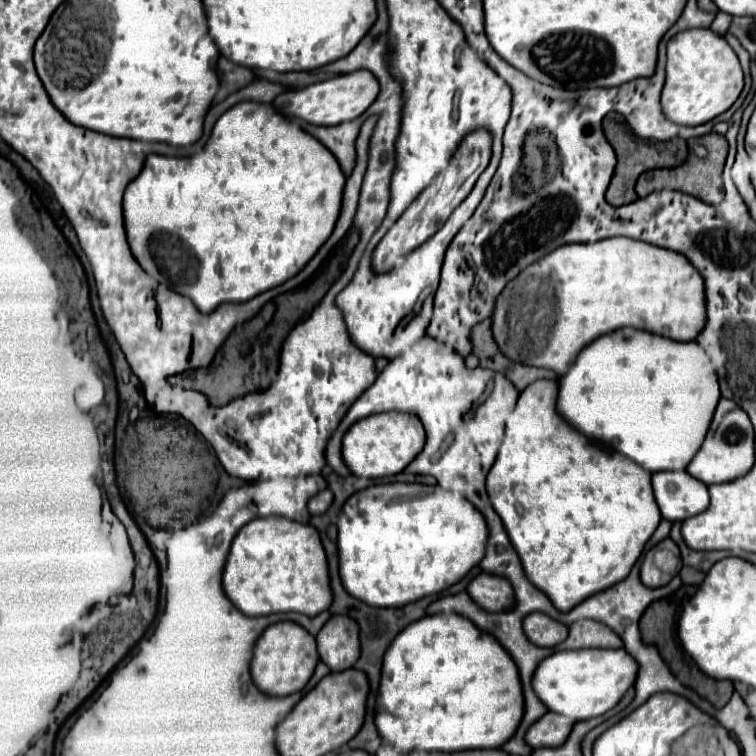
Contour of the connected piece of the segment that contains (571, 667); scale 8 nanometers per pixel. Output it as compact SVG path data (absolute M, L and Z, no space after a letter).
M559 650L547 656L535 670L531 686L549 712L563 714L573 722L589 720L611 710L635 682L637 662L623 650Z

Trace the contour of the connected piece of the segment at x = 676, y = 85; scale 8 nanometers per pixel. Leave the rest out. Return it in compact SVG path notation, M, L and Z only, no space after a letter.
M683 30L667 44L667 82L661 94L661 108L667 120L679 126L697 126L713 120L733 106L743 90L739 60L723 36L703 30Z

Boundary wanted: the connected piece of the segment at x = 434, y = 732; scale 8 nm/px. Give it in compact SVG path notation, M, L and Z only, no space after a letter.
M441 612L433 616L425 616L419 622L411 622L407 628L403 628L403 634L391 642L391 648L387 648L387 654L383 656L383 668L381 668L381 682L377 690L377 716L375 716L375 726L383 742L395 746L399 752L463 752L463 750L477 750L477 748L499 748L511 734L517 730L517 724L521 722L523 716L523 694L521 694L521 682L519 682L519 672L511 656L501 648L501 644L475 628L467 618L455 614L455 612Z

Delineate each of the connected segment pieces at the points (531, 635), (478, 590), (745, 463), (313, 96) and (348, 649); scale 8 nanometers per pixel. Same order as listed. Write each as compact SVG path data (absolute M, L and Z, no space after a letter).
M533 612L523 620L523 632L531 642L543 648L553 648L567 638L567 626L551 620L541 612Z
M481 572L477 578L473 578L467 586L467 594L471 600L481 606L487 612L501 612L509 610L515 604L513 588L509 580L493 574Z
M721 398L717 404L717 410L713 414L711 426L707 430L705 442L699 448L699 452L693 456L693 462L687 466L687 472L693 478L701 480L703 484L731 482L731 480L747 474L747 470L751 470L751 466L755 462L753 442L755 442L755 434L753 434L749 416L733 400Z
M357 70L357 72L335 76L325 82L305 86L305 88L287 90L273 100L273 106L277 108L277 112L285 116L295 116L315 126L335 126L335 124L361 116L377 98L377 94L379 94L379 84L375 76L371 76L371 72L367 70Z
M333 616L317 634L319 658L333 670L353 668L359 658L359 628L347 616Z

